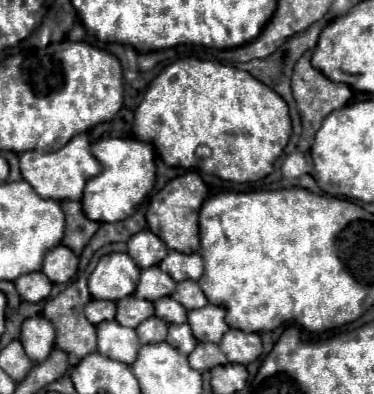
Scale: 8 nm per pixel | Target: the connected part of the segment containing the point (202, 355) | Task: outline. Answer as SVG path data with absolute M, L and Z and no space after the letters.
M198 342L194 352L188 356L190 366L196 370L210 370L218 364L226 364L228 360L224 358L224 352L220 350L218 344L212 342Z

